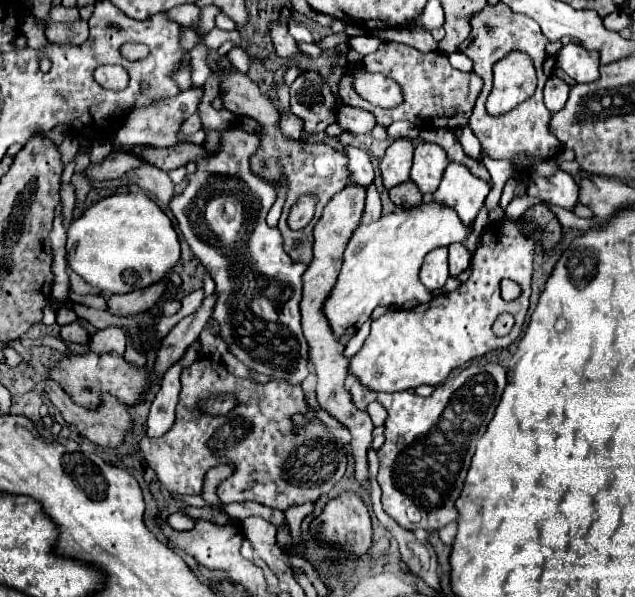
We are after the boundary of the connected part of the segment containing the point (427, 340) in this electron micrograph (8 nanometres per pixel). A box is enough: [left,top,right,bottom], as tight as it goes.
[349,220,537,392]

